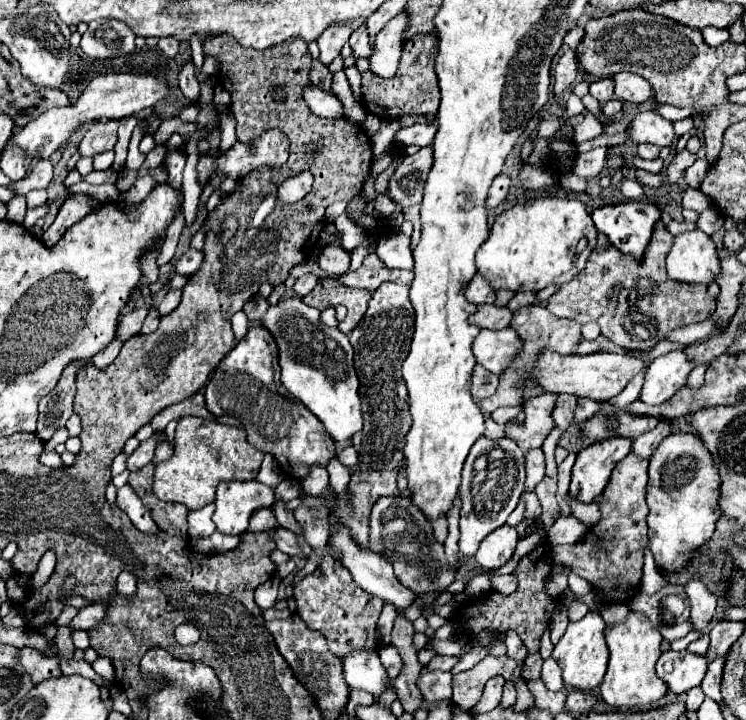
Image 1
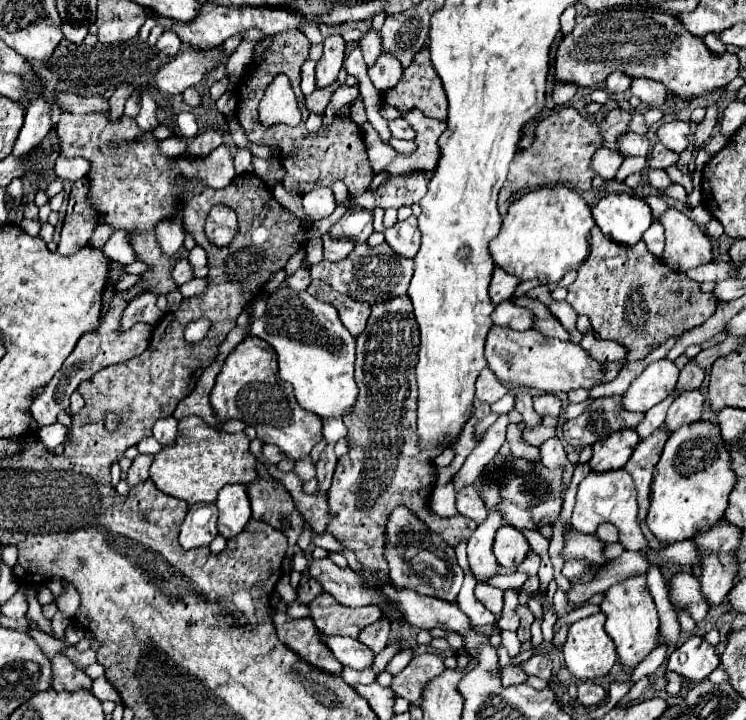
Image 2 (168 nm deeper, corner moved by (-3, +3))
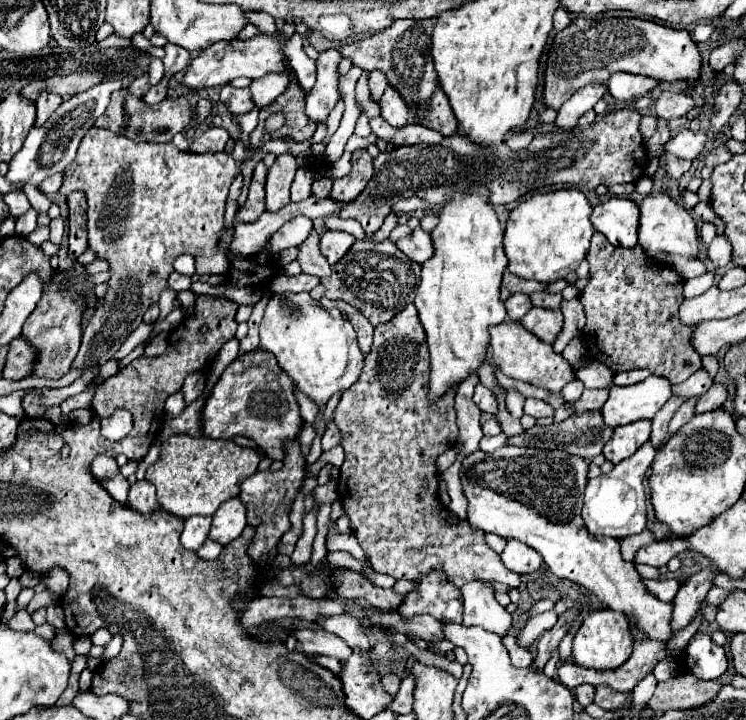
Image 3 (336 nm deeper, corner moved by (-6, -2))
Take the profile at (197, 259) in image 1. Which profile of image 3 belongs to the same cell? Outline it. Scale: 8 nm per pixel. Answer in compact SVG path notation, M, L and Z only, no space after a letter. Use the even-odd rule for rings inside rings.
M173 271L173 273L169 275L169 281L167 281L167 283L169 283L169 287L175 289L175 291L185 291L185 289L189 289L189 285L191 285L191 277Z

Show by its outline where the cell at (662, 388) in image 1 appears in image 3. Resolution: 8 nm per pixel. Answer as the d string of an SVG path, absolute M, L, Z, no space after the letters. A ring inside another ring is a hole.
M651 375L645 381L629 387L611 385L609 399L603 405L601 415L609 427L627 425L639 419L653 419L669 397L671 383L657 375Z

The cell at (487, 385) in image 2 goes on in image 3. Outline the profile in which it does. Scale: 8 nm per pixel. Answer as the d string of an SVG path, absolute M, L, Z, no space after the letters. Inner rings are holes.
M477 385L475 387L475 395L473 395L473 401L477 403L477 407L483 411L483 413L495 413L495 407L497 407L497 403L495 403L495 397L491 395L491 391L485 387L485 385Z

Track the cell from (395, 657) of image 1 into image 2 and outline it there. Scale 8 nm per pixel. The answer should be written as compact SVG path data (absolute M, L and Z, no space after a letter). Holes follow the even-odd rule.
M416 654L410 664L392 680L392 692L408 702L420 702L424 688L436 676L446 670L444 662L436 654Z

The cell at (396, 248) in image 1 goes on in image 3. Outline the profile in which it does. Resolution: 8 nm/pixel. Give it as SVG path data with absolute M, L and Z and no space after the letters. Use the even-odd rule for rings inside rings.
M421 227L413 231L413 235L403 237L397 241L397 247L415 263L425 263L433 257L433 241L431 235L425 233Z

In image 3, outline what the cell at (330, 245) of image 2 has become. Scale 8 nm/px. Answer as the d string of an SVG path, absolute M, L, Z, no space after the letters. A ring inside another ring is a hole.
M325 231L321 237L321 253L327 257L329 265L335 265L355 243L355 237L351 233L343 231Z

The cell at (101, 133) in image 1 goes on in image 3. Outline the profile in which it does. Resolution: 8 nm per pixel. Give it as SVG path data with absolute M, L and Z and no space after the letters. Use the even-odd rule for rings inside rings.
M145 73L145 75L137 77L137 79L131 83L131 87L129 87L129 93L143 97L143 95L147 93L147 89L149 89L149 87L151 87L151 85L149 85L149 77L147 77L147 73Z

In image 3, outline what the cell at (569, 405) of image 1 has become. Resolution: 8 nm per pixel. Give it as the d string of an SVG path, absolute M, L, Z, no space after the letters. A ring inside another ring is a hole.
M525 399L523 411L525 411L525 415L531 415L531 417L535 417L535 419L553 415L553 407L551 407L549 403L545 403L545 401L537 401L537 399Z

